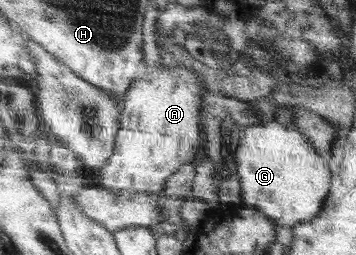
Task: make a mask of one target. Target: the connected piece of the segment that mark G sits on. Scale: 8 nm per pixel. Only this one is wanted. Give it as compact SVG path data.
M278 120L246 126L244 140L233 154L242 186L242 202L253 204L277 224L294 227L325 210L333 182L329 159L297 127Z

